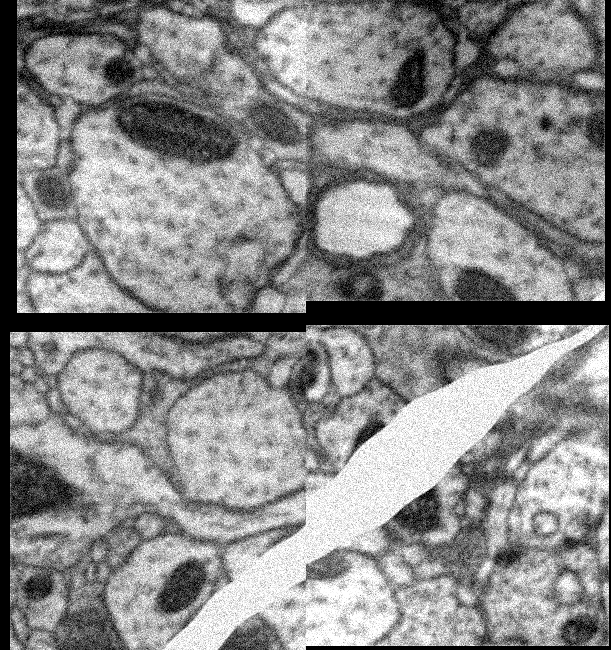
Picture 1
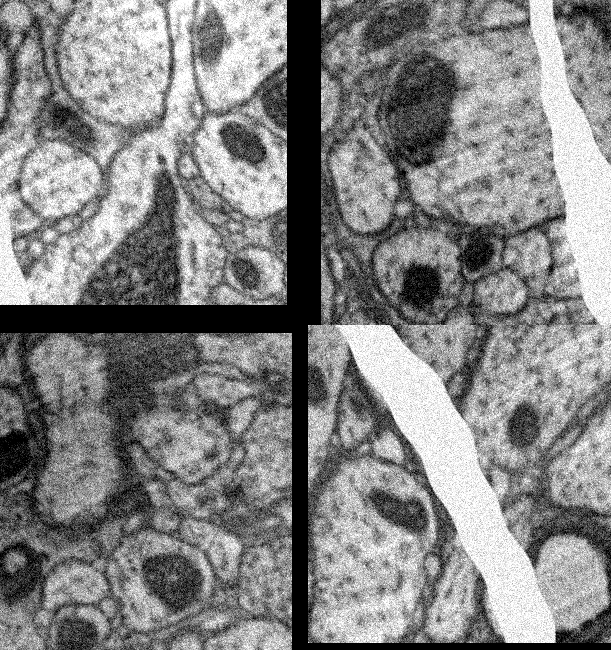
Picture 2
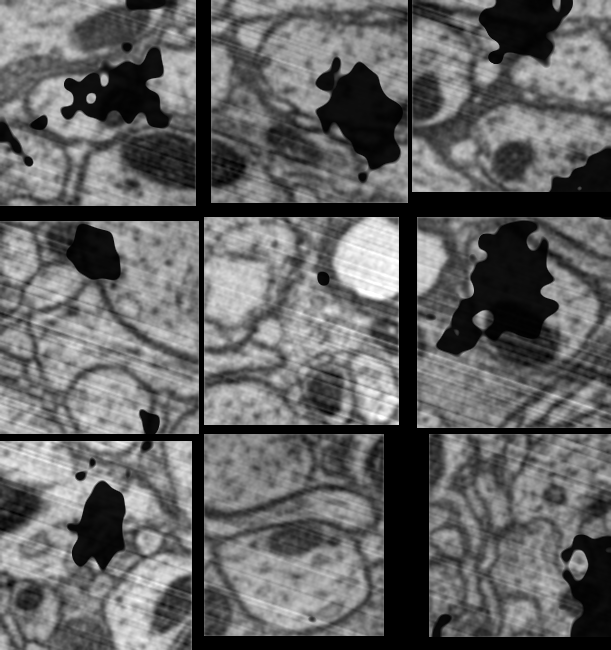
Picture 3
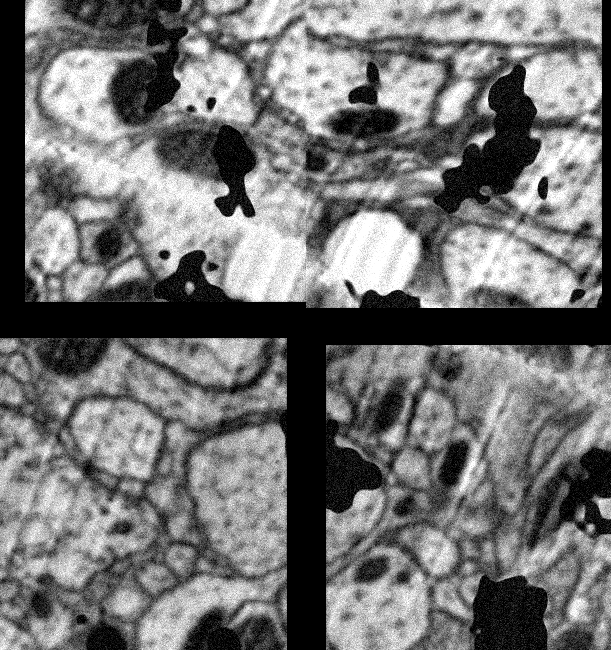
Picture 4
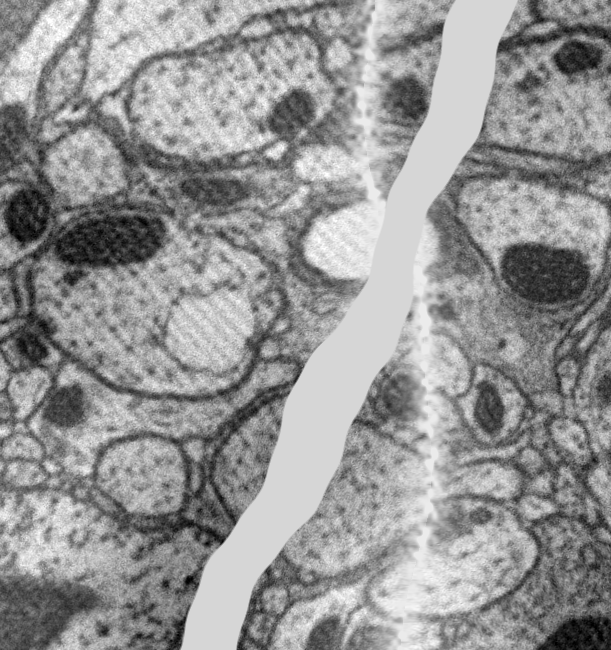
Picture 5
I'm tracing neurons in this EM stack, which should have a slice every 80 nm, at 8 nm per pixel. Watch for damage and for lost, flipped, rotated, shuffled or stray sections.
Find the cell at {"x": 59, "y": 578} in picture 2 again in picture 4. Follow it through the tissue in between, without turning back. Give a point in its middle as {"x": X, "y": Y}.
{"x": 434, "y": 421}

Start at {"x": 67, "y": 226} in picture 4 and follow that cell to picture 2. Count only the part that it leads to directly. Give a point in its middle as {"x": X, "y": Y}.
{"x": 505, "y": 291}

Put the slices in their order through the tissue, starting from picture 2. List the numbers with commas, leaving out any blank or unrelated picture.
2, 1, 3, 5, 4

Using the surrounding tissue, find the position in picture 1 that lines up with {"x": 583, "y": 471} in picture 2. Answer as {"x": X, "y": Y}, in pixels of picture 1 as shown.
{"x": 460, "y": 218}

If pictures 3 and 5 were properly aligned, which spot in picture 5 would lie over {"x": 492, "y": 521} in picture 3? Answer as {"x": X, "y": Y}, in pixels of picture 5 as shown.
{"x": 571, "y": 456}

